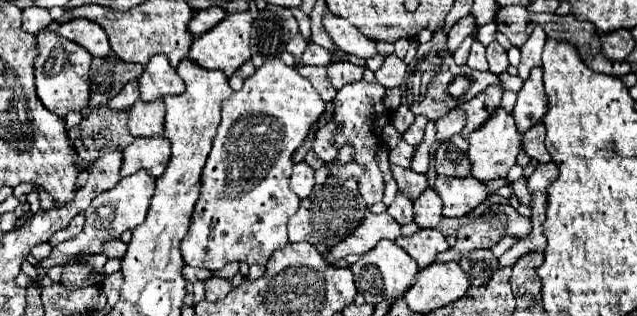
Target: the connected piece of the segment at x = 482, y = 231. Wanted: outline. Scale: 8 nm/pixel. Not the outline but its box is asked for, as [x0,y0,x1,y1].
[436,203,530,261]

